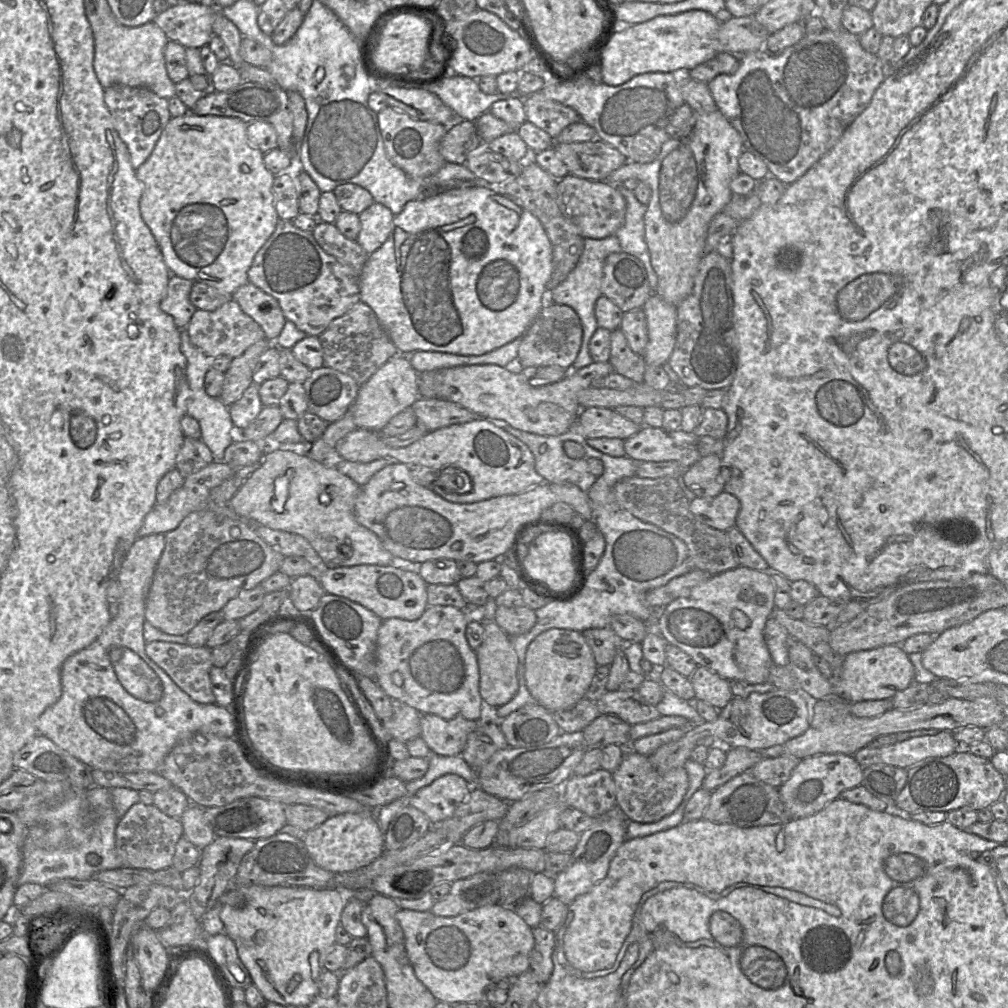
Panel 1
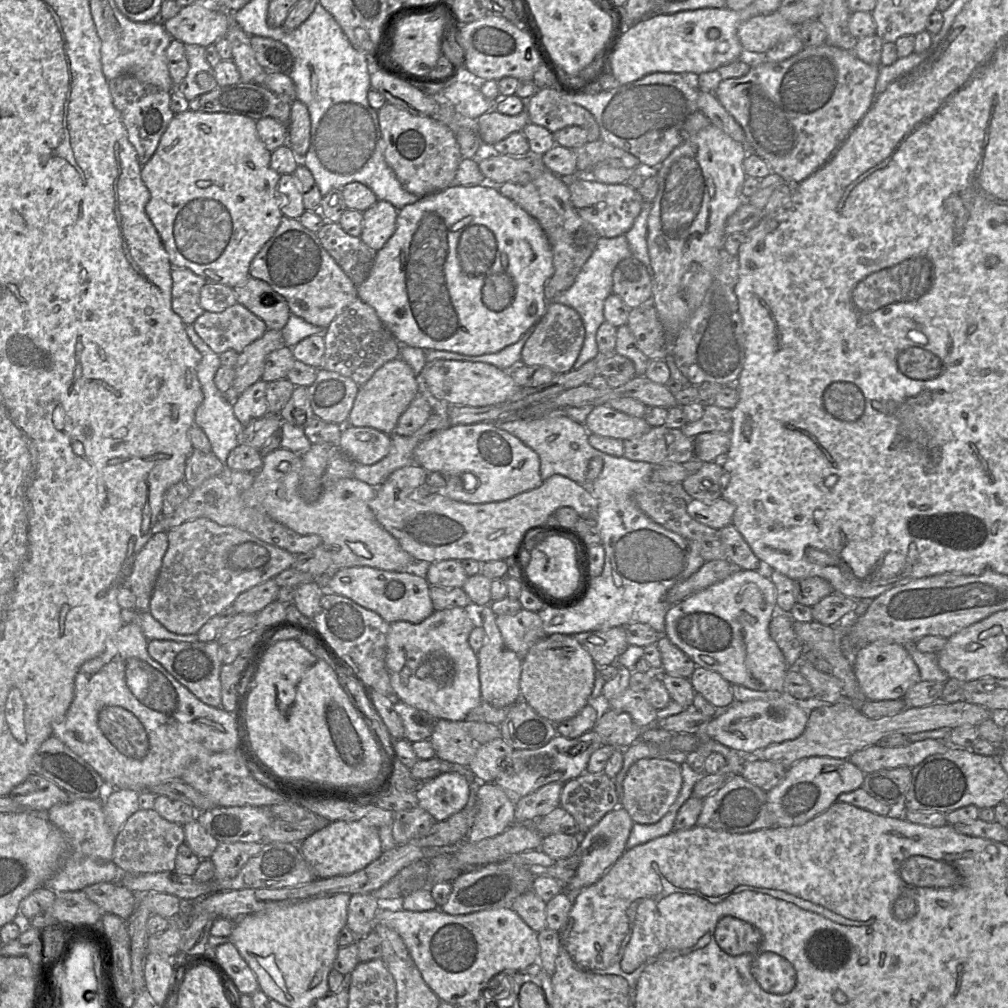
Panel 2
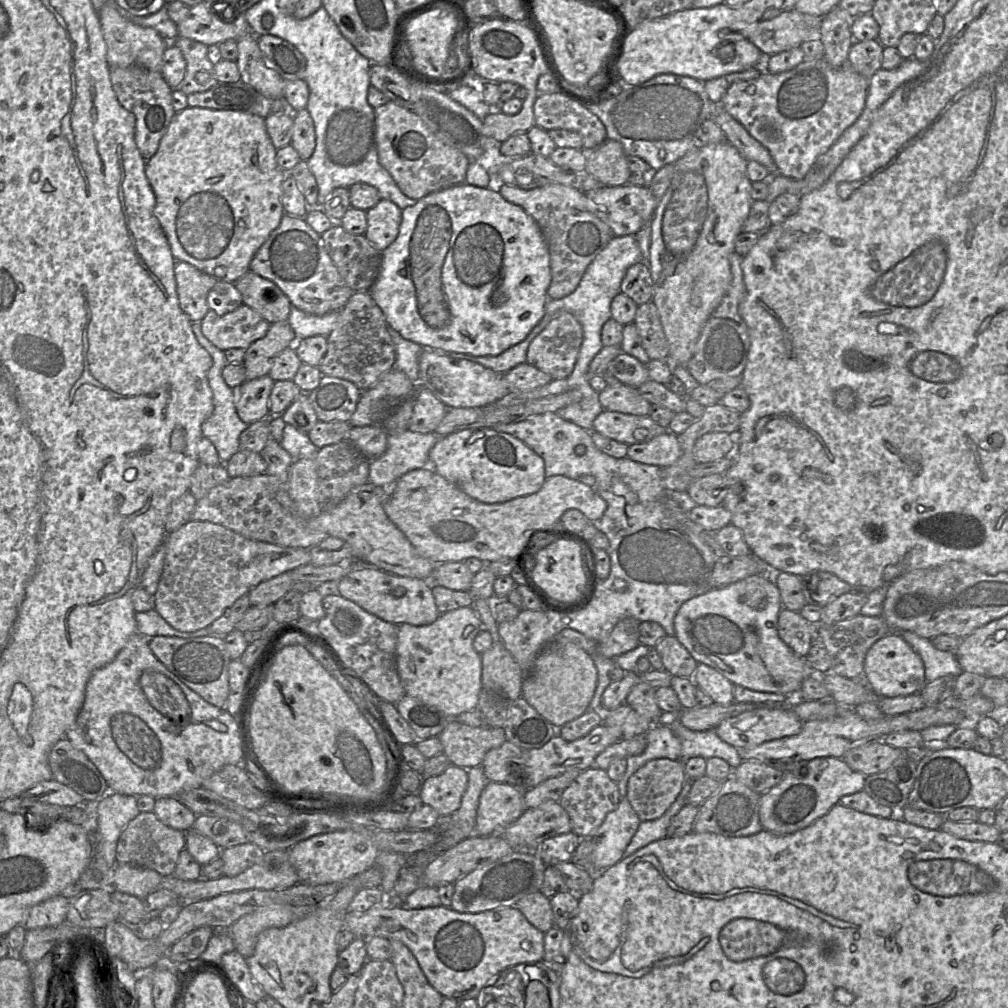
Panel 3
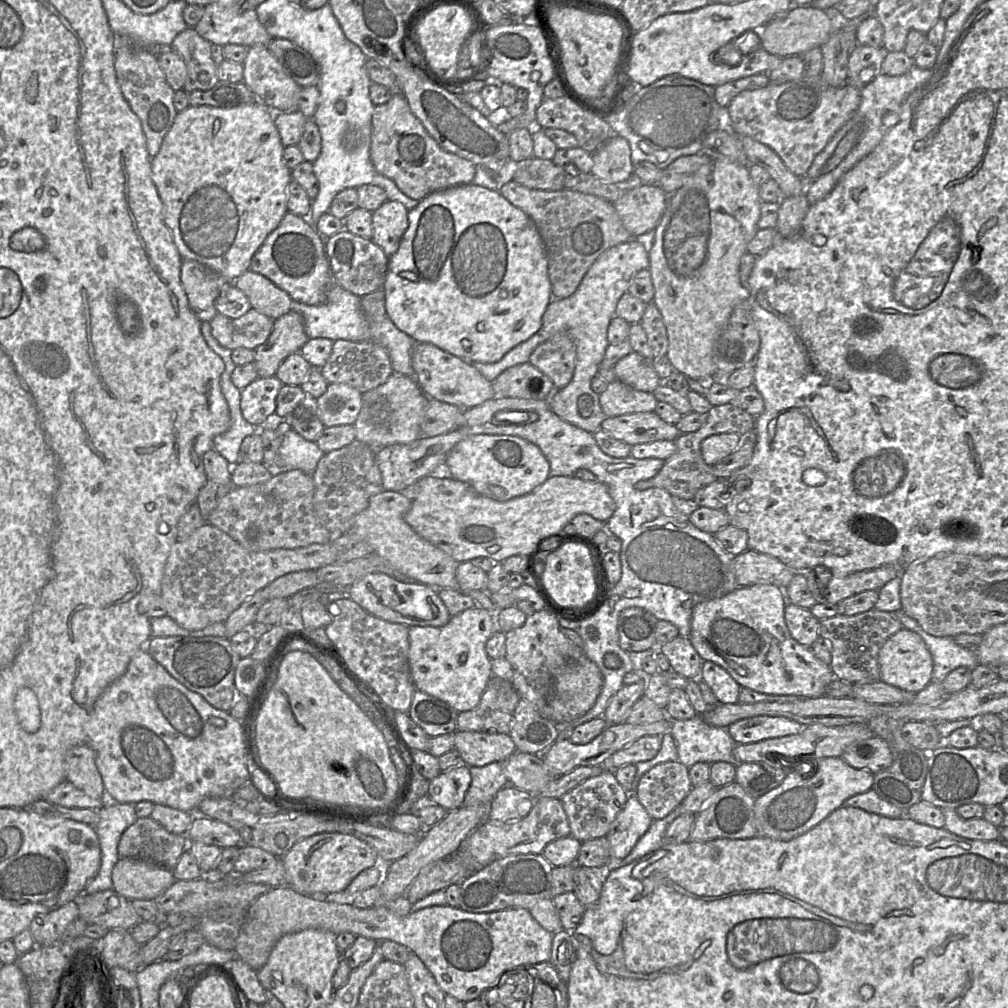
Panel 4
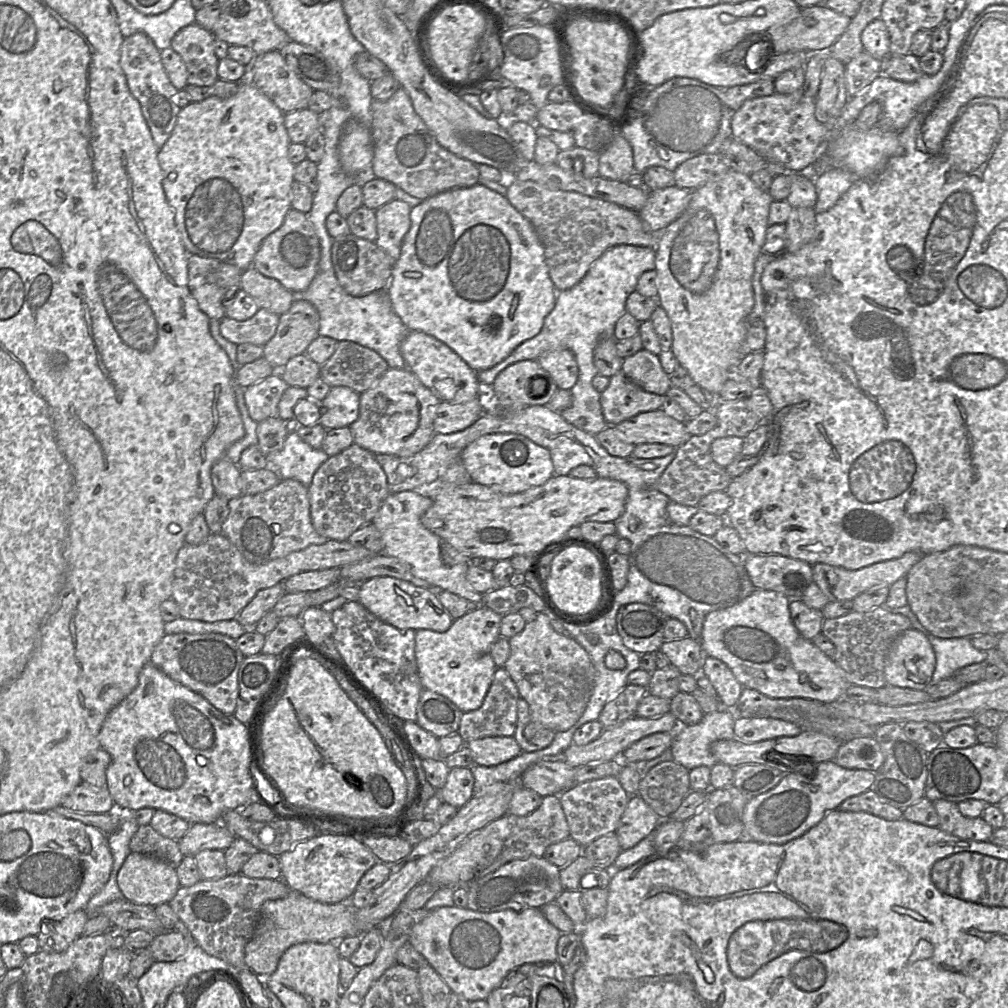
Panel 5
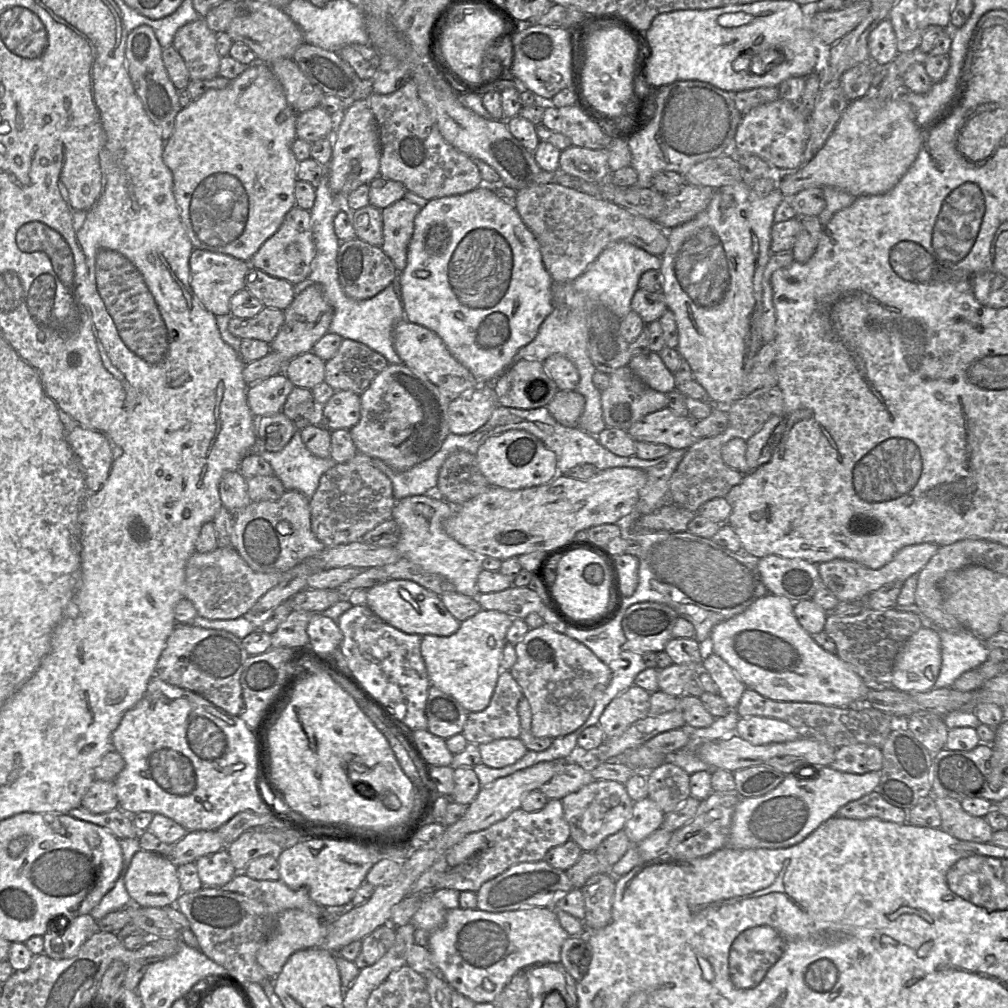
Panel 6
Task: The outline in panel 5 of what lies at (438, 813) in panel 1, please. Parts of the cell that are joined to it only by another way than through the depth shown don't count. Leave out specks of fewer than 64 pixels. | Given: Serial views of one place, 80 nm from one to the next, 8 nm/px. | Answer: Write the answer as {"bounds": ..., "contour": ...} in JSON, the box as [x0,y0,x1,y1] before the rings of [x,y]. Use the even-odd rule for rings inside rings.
{"bounds":[436,767,474,808],"contour":[[[468,767],[450,769],[445,785],[436,789],[443,803],[461,808],[473,797],[474,776]]]}

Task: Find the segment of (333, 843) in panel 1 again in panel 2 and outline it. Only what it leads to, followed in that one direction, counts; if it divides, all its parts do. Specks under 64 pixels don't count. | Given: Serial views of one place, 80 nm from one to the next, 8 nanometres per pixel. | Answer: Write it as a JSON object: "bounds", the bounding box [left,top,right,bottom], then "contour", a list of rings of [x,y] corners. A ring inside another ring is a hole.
{"bounds":[298,821,383,879],"contour":[[[334,821],[298,844],[317,879],[353,874],[380,857],[383,844],[379,829],[358,821]]]}

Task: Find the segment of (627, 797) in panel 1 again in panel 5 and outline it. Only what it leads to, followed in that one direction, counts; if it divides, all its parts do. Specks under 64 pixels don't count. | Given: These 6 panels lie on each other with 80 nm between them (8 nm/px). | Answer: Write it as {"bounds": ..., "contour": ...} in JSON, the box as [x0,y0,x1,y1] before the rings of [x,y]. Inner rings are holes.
{"bounds":[637,760,689,819],"contour":[[[669,760],[657,764],[641,778],[637,795],[659,818],[667,819],[689,792],[689,770]]]}

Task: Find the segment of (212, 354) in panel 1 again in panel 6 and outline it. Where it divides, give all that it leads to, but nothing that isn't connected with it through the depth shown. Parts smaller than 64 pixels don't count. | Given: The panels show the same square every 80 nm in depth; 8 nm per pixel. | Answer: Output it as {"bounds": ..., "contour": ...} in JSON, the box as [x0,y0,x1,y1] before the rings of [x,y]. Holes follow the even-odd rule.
{"bounds":[228,307,284,344],"contour":[[[264,307],[252,318],[231,317],[228,330],[241,340],[257,339],[270,344],[282,327],[284,318],[284,311]]]}

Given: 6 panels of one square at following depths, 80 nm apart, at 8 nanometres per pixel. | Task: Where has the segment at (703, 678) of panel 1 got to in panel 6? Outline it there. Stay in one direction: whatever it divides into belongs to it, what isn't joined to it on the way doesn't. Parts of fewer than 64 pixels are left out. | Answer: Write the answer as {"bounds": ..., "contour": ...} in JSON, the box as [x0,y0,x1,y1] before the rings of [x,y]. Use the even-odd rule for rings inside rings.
{"bounds":[702,650,747,709],"contour":[[[706,650],[702,670],[711,675],[719,688],[719,695],[731,709],[735,709],[747,688],[731,666],[717,654]]]}

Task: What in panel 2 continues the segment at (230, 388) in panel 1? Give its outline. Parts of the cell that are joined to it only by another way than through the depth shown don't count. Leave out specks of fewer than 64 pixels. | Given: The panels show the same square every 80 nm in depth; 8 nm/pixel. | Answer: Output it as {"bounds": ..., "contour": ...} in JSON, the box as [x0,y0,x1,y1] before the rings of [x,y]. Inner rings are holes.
{"bounds":[232,330,284,395],"contour":[[[268,330],[261,338],[249,344],[239,355],[235,365],[232,388],[240,395],[261,379],[266,357],[284,345],[280,330]]]}

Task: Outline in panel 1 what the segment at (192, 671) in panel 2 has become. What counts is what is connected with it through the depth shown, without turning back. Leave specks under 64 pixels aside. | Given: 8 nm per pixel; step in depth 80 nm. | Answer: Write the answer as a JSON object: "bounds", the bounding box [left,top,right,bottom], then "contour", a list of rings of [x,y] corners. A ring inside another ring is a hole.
{"bounds":[145,641,216,704],"contour":[[[153,641],[146,643],[145,652],[195,702],[201,704],[216,703],[210,680],[210,670],[213,667],[210,648],[206,646],[193,647],[175,642]]]}

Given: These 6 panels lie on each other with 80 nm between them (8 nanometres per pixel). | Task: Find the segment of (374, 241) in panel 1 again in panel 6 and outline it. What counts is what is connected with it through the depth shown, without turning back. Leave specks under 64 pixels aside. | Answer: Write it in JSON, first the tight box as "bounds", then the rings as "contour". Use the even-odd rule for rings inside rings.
{"bounds":[381,198,420,273],"contour":[[[404,198],[382,209],[381,248],[393,261],[398,273],[407,265],[407,251],[414,233],[414,220],[420,210],[418,205]]]}

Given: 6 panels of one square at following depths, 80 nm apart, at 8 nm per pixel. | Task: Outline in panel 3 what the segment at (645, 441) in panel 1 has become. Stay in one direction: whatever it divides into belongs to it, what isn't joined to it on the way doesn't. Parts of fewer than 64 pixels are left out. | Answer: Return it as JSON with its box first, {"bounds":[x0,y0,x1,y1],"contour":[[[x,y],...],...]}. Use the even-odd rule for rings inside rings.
{"bounds":[627,430,681,468],"contour":[[[669,430],[648,442],[632,444],[627,450],[627,457],[631,460],[661,468],[674,464],[681,454],[678,435]]]}

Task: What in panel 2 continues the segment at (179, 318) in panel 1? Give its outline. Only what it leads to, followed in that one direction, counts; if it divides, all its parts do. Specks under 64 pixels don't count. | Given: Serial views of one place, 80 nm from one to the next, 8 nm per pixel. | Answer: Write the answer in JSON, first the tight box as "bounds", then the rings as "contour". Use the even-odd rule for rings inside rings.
{"bounds":[172,268,206,325],"contour":[[[172,268],[172,310],[185,325],[193,324],[203,314],[199,296],[206,280],[187,268]]]}

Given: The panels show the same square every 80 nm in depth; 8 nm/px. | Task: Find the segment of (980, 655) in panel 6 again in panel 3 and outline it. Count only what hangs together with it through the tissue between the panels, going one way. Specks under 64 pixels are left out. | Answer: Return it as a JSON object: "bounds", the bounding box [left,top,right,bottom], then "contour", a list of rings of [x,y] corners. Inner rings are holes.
{"bounds":[894,631,963,682],"contour":[[[894,631],[917,652],[925,667],[925,679],[932,682],[944,676],[959,676],[963,670],[954,653],[935,648],[931,640],[910,631]]]}

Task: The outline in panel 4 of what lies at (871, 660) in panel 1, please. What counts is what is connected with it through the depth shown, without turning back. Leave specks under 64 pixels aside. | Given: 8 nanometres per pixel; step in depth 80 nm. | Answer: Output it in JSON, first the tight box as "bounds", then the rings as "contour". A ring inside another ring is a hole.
{"bounds":[879,628,933,694],"contour":[[[902,628],[887,639],[879,651],[880,680],[906,692],[916,694],[930,682],[933,660],[923,639],[915,632]]]}

